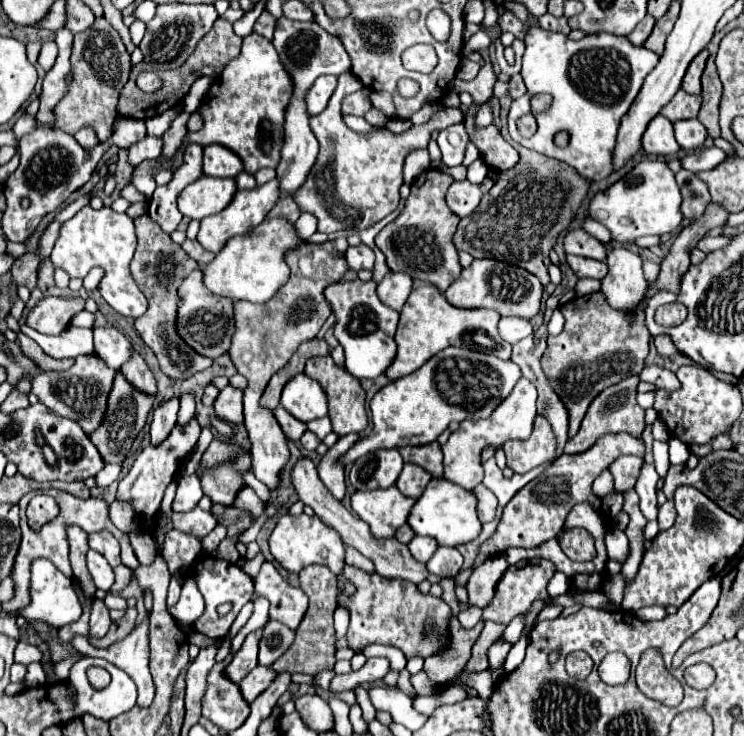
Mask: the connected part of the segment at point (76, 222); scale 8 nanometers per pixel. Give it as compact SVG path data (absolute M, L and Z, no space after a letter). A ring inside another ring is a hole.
M90 205L82 207L72 219L62 223L60 237L52 249L54 267L64 269L70 277L84 279L88 271L98 265L104 271L104 277L98 285L102 299L114 307L120 315L142 315L146 313L146 297L138 289L130 273L130 259L136 249L134 221L126 213L116 213L112 207L92 209Z

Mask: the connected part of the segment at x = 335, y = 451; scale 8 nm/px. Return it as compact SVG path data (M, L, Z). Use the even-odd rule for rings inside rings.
M344 435L338 439L338 443L328 449L328 453L322 457L320 465L318 465L318 475L324 481L324 485L330 489L330 493L342 501L344 493L346 493L346 481L344 481L344 469L338 465L338 457L342 453L346 453L356 441L360 439L360 435Z

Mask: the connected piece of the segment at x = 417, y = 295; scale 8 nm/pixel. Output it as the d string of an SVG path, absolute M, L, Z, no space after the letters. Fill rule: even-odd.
M422 285L410 293L404 309L400 311L400 323L398 323L398 331L396 331L398 353L396 353L396 359L392 361L392 365L388 367L386 377L390 381L394 381L394 379L400 379L400 377L414 373L416 369L420 369L422 363L426 363L430 357L434 357L438 351L446 349L448 345L470 347L474 351L496 355L498 359L510 359L512 345L506 343L498 335L498 331L496 331L498 321L500 321L500 315L490 311L490 309L454 307L444 299L444 295L438 289L434 289L434 285ZM480 331L488 337L488 343L476 341Z

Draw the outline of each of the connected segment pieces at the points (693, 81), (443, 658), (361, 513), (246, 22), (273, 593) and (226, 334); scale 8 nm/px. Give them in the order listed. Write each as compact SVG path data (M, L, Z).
M704 49L704 51L698 53L698 55L694 57L694 61L690 63L690 67L688 67L688 71L686 71L686 77L684 77L684 81L682 81L682 89L684 89L686 93L694 93L694 95L702 93L700 77L702 77L706 59L708 59L708 51Z
M453 615L450 619L450 649L438 655L432 655L424 661L424 673L434 685L448 683L458 669L466 665L471 657L471 649L478 639L483 624L478 623L471 629L464 629Z
M392 485L390 489L356 491L352 495L352 511L370 525L374 537L390 539L396 529L408 521L414 501Z
M258 5L254 11L246 13L242 19L238 19L238 21L234 23L234 31L236 31L240 37L250 35L250 33L252 33L252 25L254 25L254 21L258 19L260 13L262 13L262 5Z
M264 563L258 579L254 579L254 597L264 595L270 601L270 619L276 619L284 625L288 625L290 629L296 629L306 613L308 607L308 597L302 589L292 587L286 579L282 579L282 575L278 573L278 569L274 567L274 563Z
M194 269L178 289L180 303L178 303L178 333L180 337L194 347L200 355L216 359L230 349L230 341L234 335L234 301L228 297L218 297L210 293L202 281L202 269Z

